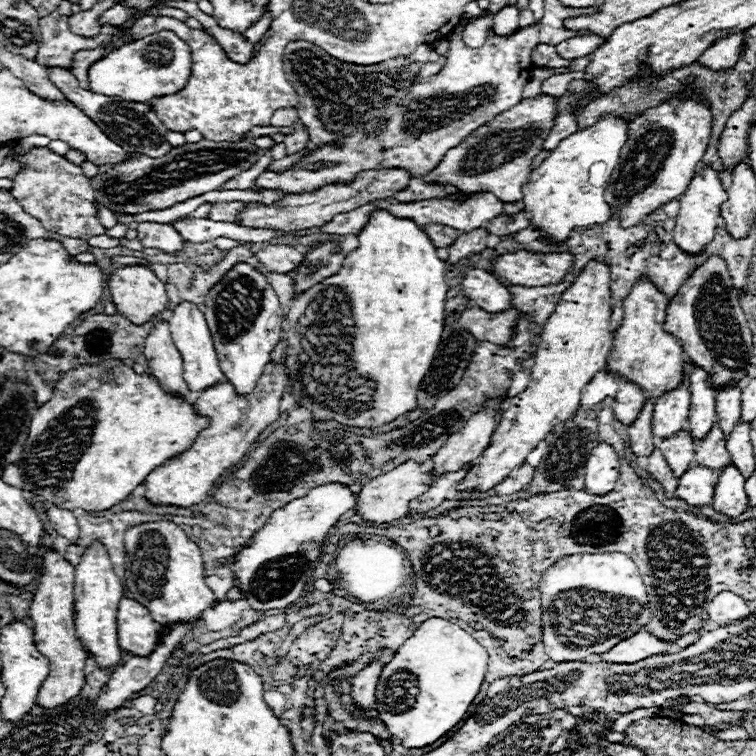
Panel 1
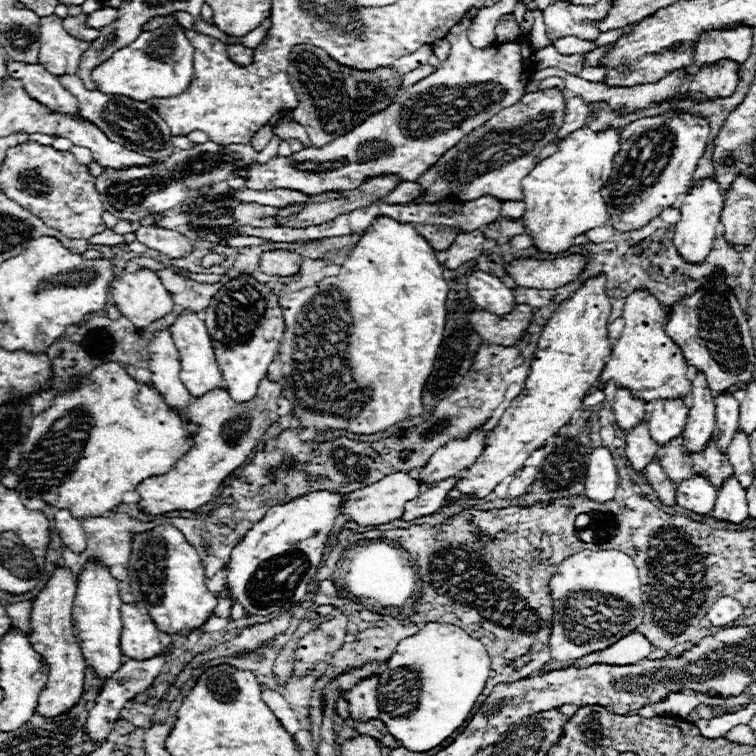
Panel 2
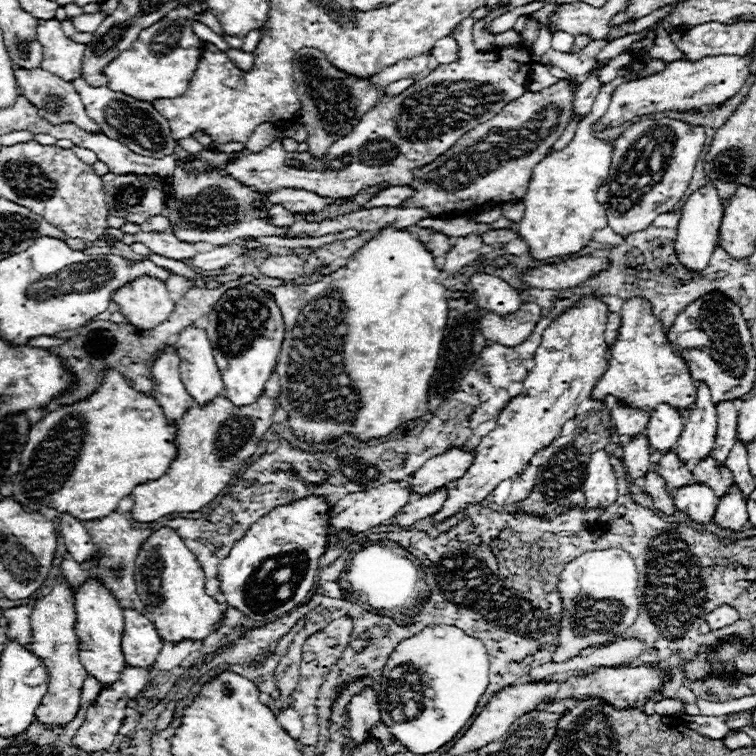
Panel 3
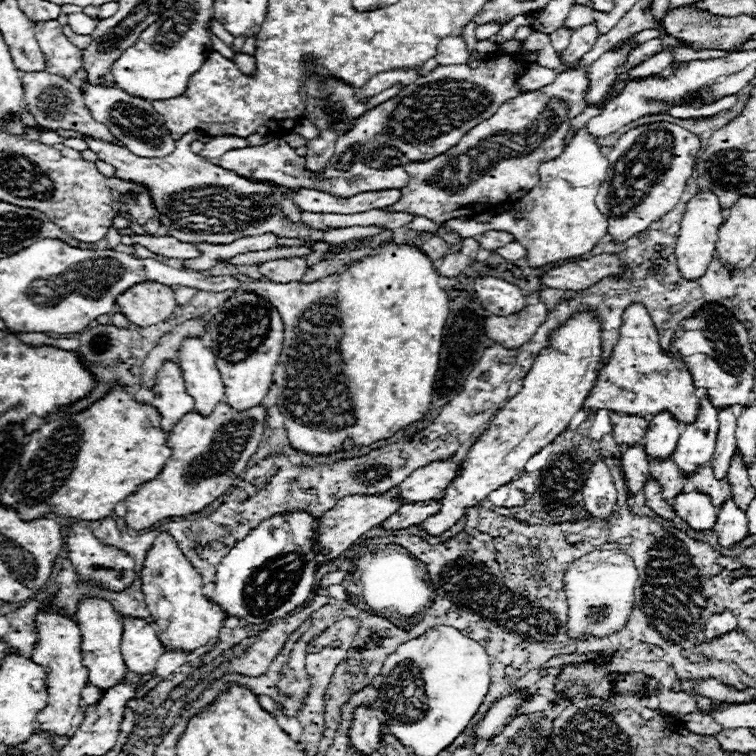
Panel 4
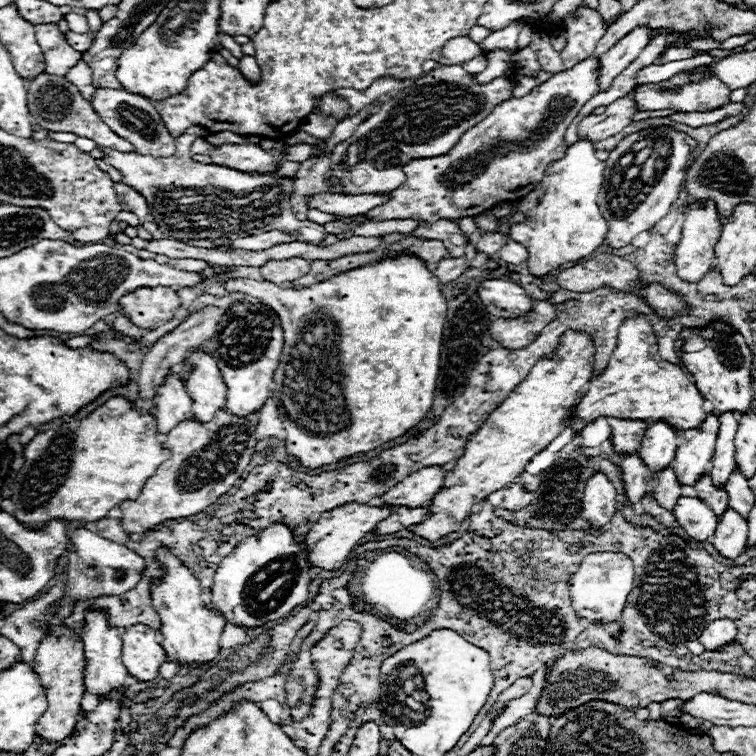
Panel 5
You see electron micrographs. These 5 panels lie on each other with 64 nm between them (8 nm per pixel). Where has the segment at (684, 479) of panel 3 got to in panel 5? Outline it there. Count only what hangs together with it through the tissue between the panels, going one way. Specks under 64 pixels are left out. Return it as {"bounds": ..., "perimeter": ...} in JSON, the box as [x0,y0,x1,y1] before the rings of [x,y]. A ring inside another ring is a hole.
{"bounds":[650,468,682,510],"perimeter":[[[666,468],[662,472],[652,474],[652,482],[650,488],[654,492],[654,498],[658,500],[658,504],[666,510],[674,510],[674,504],[678,502],[678,498],[682,496],[682,486],[676,480],[676,474],[672,468]]]}

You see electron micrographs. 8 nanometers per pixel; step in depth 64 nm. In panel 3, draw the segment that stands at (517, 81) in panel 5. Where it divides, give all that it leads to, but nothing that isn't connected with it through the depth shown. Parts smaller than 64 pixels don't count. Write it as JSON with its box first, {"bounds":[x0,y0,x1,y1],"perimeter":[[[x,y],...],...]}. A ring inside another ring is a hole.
{"bounds":[526,64,554,92],"perimeter":[[[532,64],[532,70],[534,70],[534,72],[530,74],[530,80],[526,82],[526,88],[528,88],[530,92],[538,92],[538,90],[554,84],[554,76],[548,72],[546,66],[542,66],[542,64]]]}

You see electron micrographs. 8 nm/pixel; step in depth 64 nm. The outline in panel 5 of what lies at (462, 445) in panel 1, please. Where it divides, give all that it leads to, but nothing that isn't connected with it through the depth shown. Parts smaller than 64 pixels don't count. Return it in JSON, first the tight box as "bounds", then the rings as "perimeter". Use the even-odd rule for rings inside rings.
{"bounds":[370,468,446,508],"perimeter":[[[422,468],[414,474],[410,474],[406,480],[402,480],[400,484],[396,484],[394,488],[390,488],[390,492],[382,494],[380,498],[370,500],[370,504],[386,504],[390,508],[398,508],[398,506],[410,506],[410,508],[418,508],[422,504],[426,504],[444,484],[444,476],[446,472],[442,468]]]}

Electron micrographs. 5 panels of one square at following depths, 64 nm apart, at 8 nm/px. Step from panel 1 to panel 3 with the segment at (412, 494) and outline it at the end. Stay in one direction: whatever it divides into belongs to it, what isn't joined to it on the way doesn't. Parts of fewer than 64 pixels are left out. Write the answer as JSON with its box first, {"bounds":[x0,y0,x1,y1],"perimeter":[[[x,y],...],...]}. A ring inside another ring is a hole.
{"bounds":[328,482,410,538],"perimeter":[[[388,482],[384,486],[378,486],[370,492],[354,492],[344,496],[342,500],[338,500],[334,504],[334,508],[330,510],[330,532],[328,538],[334,538],[338,532],[342,530],[350,530],[350,534],[360,534],[366,532],[368,528],[380,526],[380,524],[388,524],[390,518],[394,518],[400,508],[410,500],[410,490],[402,488],[400,482]]]}

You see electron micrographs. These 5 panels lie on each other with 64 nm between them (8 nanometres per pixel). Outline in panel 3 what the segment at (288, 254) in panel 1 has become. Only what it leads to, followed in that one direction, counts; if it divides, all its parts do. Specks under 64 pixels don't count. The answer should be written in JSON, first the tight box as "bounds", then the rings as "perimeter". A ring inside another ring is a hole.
{"bounds":[260,254,304,280],"perimeter":[[[296,254],[290,256],[268,256],[260,264],[260,272],[278,280],[296,280],[304,274],[304,260]]]}

